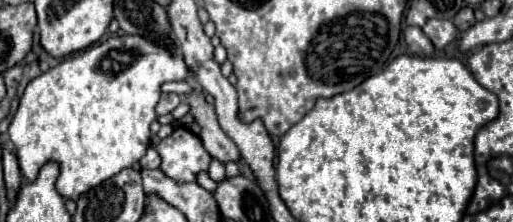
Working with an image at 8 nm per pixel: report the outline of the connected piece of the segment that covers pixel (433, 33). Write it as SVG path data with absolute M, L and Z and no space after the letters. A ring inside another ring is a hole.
M431 19L427 25L423 25L423 33L431 39L435 49L443 49L447 43L451 43L457 37L457 29L447 19Z

